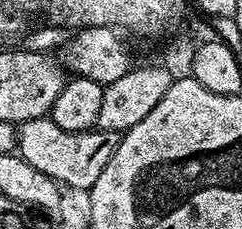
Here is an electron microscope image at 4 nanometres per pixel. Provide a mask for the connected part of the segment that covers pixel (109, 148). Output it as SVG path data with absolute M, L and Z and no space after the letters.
M48 117L26 120L19 124L16 132L16 151L27 163L34 165L38 173L50 177L58 185L73 187L87 193L92 190L94 181L102 174L102 169L110 165L110 157L120 144L121 132L102 131L56 131Z

